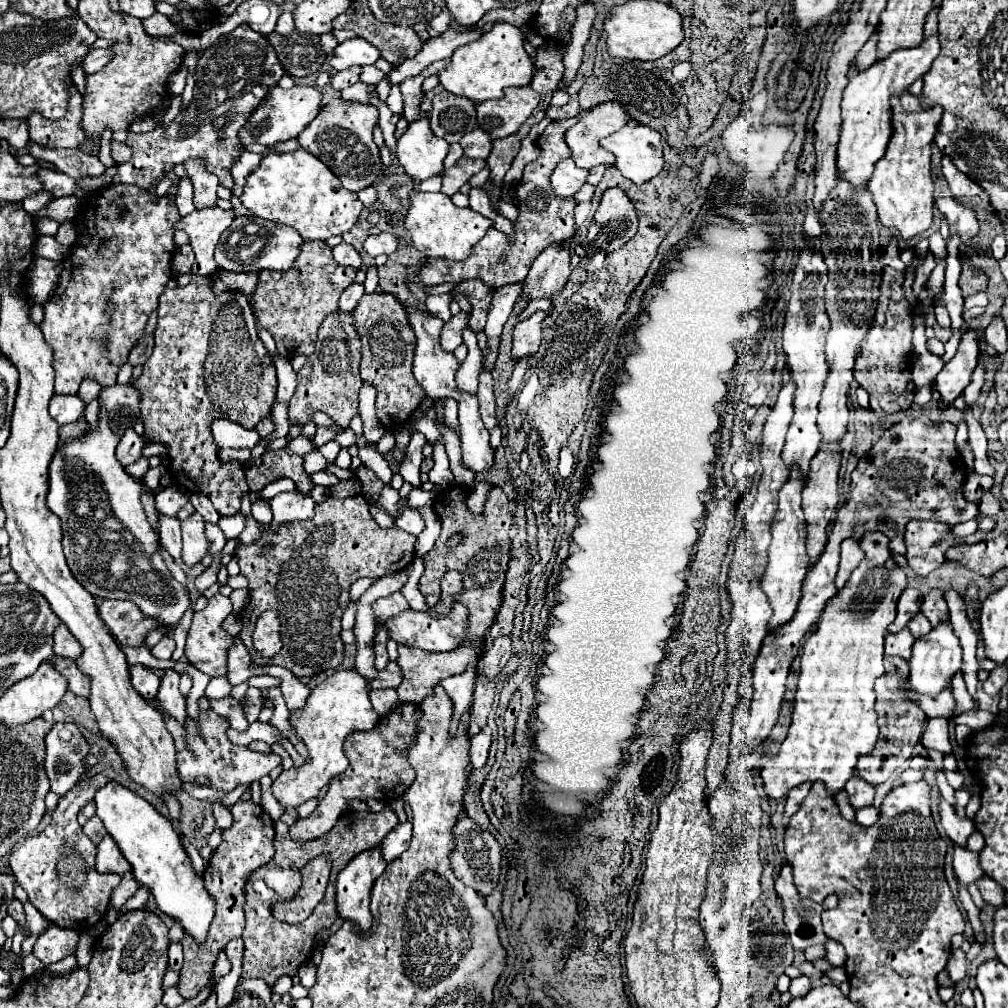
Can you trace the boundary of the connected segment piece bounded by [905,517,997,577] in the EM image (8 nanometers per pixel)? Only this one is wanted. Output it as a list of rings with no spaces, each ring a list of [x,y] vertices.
[[[983,517],[977,519],[979,529],[975,535],[969,537],[957,537],[951,533],[951,527],[947,523],[937,521],[909,521],[905,543],[907,543],[907,565],[921,577],[927,577],[933,569],[937,569],[943,559],[945,551],[951,545],[961,543],[979,543],[983,537],[995,529],[997,519]]]

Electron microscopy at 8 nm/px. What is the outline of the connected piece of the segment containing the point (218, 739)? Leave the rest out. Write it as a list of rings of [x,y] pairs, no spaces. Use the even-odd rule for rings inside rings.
[[[213,709],[201,711],[201,721],[197,725],[191,719],[187,719],[187,725],[179,725],[175,719],[169,719],[169,717],[165,719],[165,723],[169,733],[175,739],[177,773],[181,781],[195,783],[195,777],[203,775],[211,779],[211,787],[229,793],[237,785],[251,785],[253,781],[259,781],[263,775],[269,775],[277,765],[281,765],[281,757],[275,753],[263,755],[263,753],[233,745],[225,735],[225,731],[229,729],[227,719],[213,713]],[[199,729],[203,735],[199,735]]]

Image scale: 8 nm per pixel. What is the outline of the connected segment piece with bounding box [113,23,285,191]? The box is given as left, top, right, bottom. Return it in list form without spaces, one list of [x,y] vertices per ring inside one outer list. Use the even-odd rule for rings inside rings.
[[[239,25],[229,35],[221,35],[211,47],[201,51],[197,73],[195,73],[195,95],[193,101],[179,111],[171,125],[159,123],[151,133],[129,131],[127,145],[133,149],[131,161],[119,165],[119,173],[113,177],[115,183],[137,185],[139,189],[157,187],[159,181],[177,163],[185,163],[191,157],[203,159],[207,171],[219,177],[219,185],[229,191],[235,187],[231,177],[231,167],[235,159],[243,153],[239,141],[241,125],[251,117],[255,107],[265,99],[267,91],[279,83],[283,77],[283,67],[277,61],[275,49],[269,45],[265,35],[253,31],[249,25]],[[217,117],[227,117],[225,127],[215,129],[213,121]]]

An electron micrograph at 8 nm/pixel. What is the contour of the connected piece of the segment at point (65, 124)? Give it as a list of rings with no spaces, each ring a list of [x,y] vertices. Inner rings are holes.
[[[71,83],[71,101],[65,119],[61,121],[47,121],[39,113],[27,119],[31,141],[43,147],[63,147],[63,149],[77,149],[87,139],[83,129],[79,129],[79,121],[83,119],[83,97],[77,93],[75,85]]]

